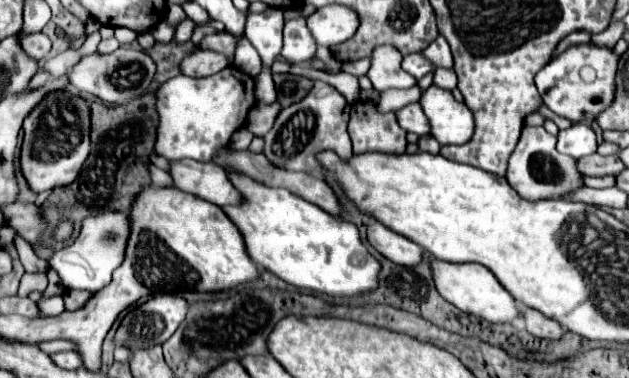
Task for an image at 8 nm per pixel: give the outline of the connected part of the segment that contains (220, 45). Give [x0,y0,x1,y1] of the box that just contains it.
[198,30,242,62]

